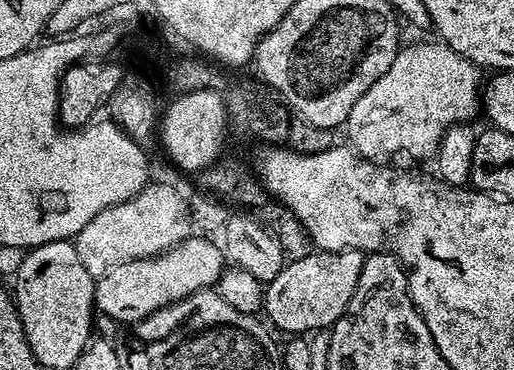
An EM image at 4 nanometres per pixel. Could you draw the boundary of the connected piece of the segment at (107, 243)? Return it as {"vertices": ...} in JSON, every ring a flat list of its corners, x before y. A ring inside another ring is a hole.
{"vertices":[[154,182,144,186,137,196,105,208,105,212,97,212,97,216,93,216,93,220,89,220,89,224,85,224,85,228,75,235,73,241,77,256,81,256,81,264,85,264,95,279,109,273,117,264,156,258,158,254,174,248,178,242,192,237,193,211,188,199,183,199,182,192,169,183]]}

